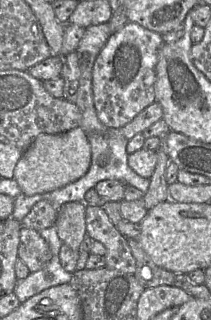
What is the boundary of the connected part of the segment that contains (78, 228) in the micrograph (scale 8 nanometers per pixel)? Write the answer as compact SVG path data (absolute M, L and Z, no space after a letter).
M67 202L58 210L55 222L58 237L79 254L80 245L86 235L86 204L84 202Z

